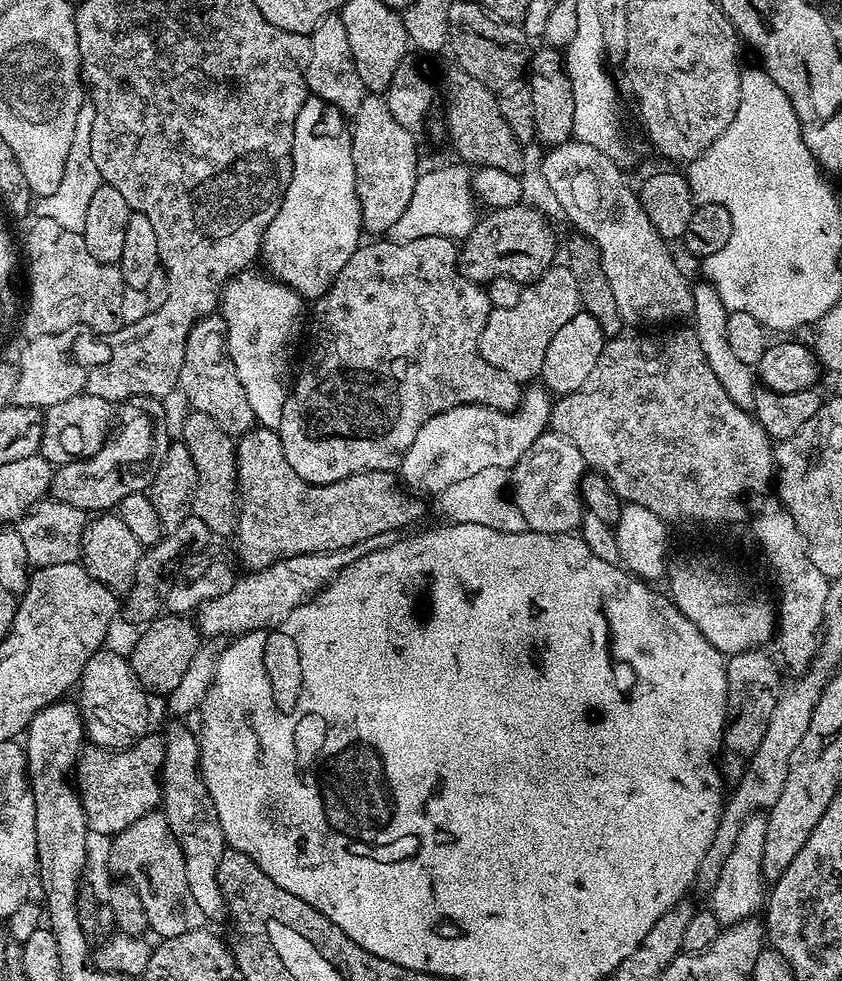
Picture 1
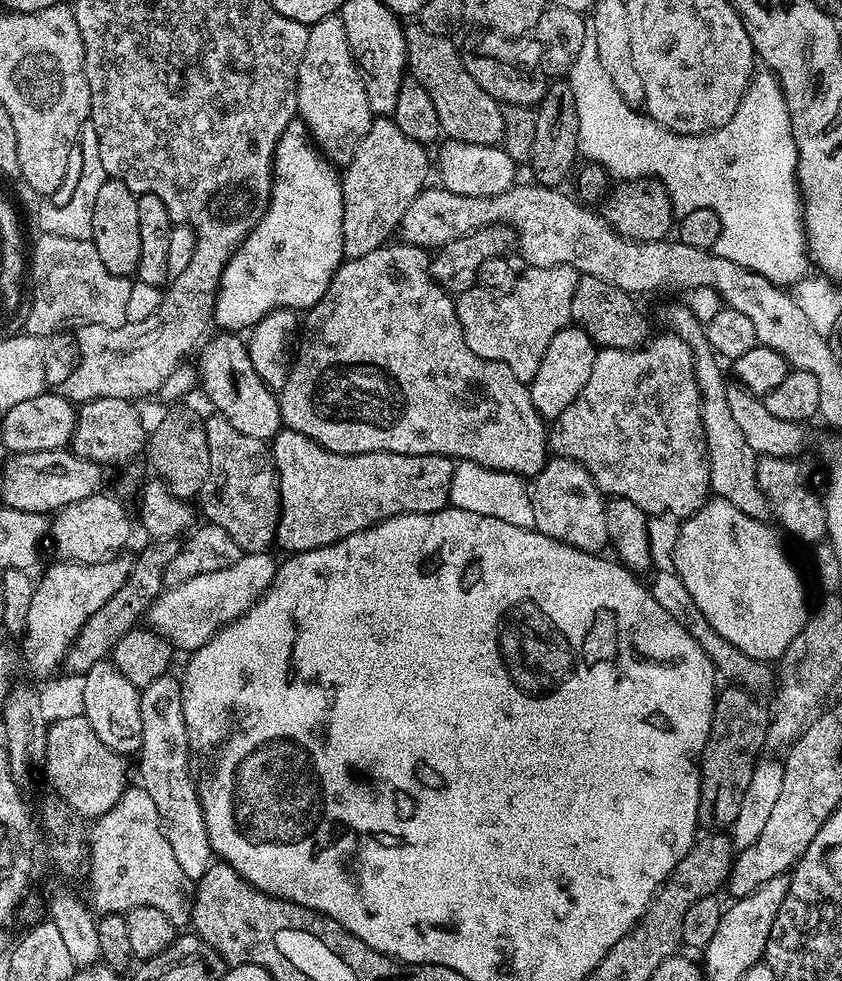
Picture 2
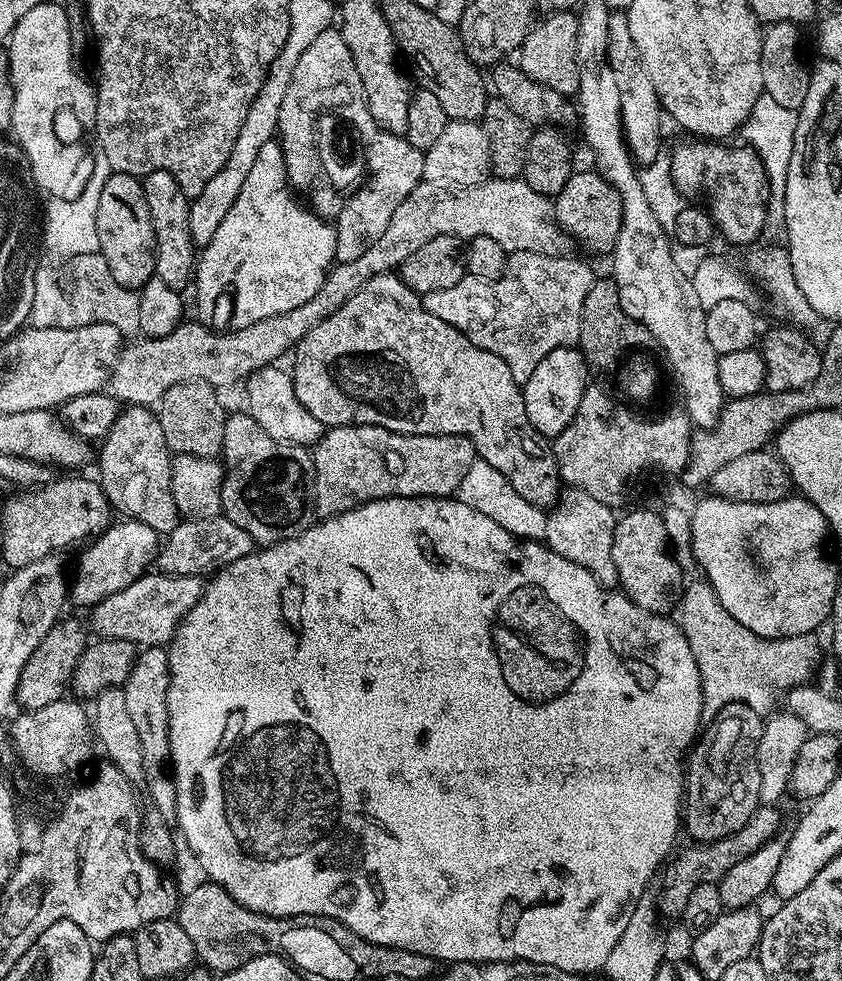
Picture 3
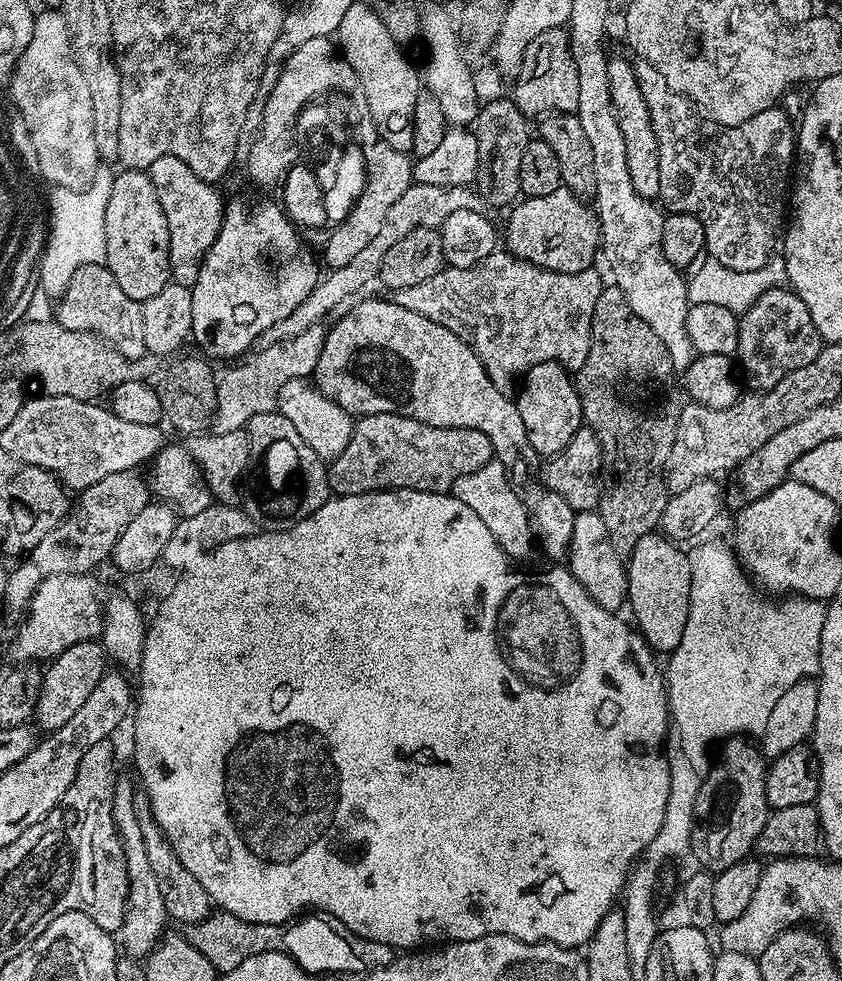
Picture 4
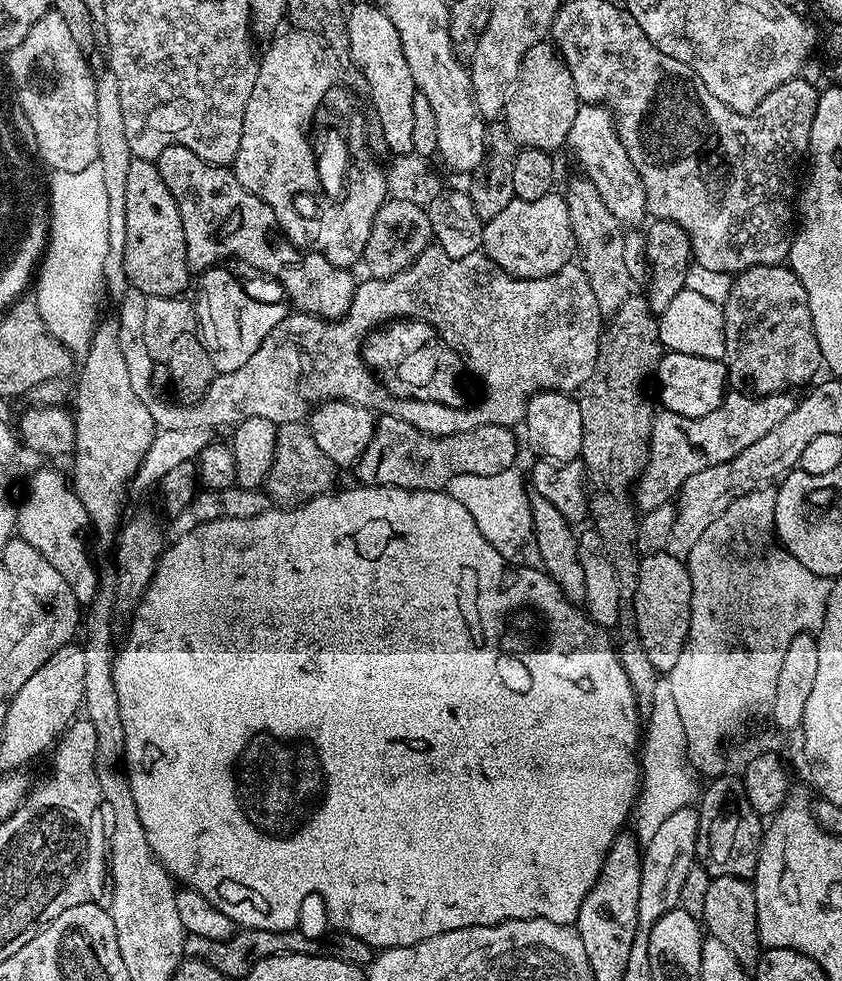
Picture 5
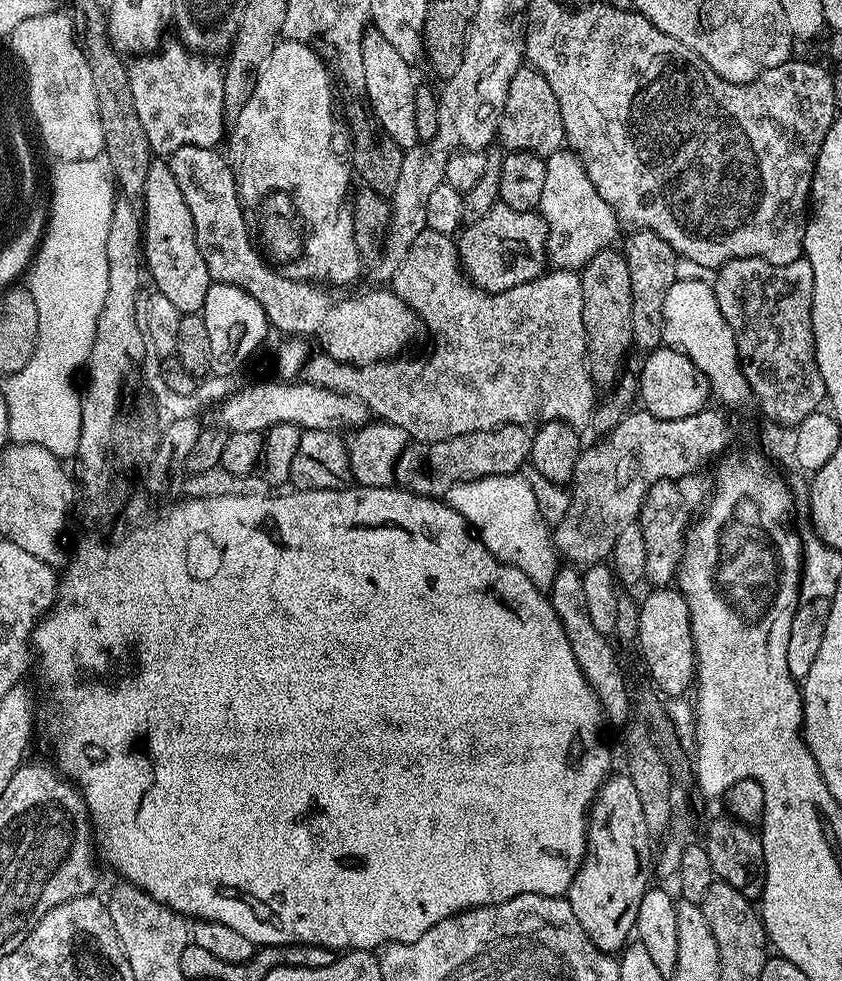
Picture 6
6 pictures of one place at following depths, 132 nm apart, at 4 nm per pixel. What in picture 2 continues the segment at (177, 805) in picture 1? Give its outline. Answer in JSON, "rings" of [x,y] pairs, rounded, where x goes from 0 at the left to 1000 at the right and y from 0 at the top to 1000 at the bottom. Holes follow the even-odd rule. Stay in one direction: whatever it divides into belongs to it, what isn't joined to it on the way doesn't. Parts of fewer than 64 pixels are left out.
{"rings":[[[201,687],[185,691],[166,706],[166,723],[169,724],[169,760],[164,768],[166,774],[165,802],[178,809],[183,822],[188,822],[190,837],[195,843],[197,854],[202,858],[202,866],[207,866],[207,876],[221,895],[234,898],[245,891],[247,882],[253,880],[254,870],[249,862],[249,854],[245,850],[245,838],[240,830],[240,818],[233,804],[234,796],[228,795],[228,787],[223,784],[223,745],[216,720],[215,694]]]}

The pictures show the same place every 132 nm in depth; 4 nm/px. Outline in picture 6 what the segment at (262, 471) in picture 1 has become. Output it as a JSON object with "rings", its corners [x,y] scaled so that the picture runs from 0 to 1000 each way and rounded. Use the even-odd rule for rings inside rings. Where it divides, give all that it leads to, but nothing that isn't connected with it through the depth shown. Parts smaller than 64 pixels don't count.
{"rings":[[[602,432],[576,440],[549,442],[525,451],[501,453],[486,451],[470,472],[469,492],[493,506],[526,507],[534,495],[578,485],[606,485],[628,472],[632,463],[632,440],[620,432]]]}

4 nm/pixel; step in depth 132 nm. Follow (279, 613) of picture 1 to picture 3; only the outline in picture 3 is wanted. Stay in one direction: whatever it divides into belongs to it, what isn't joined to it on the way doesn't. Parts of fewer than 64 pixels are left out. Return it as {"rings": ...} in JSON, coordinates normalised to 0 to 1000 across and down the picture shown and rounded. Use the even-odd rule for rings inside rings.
{"rings":[[[189,581],[165,587],[150,601],[131,606],[131,610],[108,621],[108,643],[125,652],[145,650],[163,659],[198,659],[204,655],[223,623],[238,613],[243,598],[243,592],[235,587],[196,587]]]}

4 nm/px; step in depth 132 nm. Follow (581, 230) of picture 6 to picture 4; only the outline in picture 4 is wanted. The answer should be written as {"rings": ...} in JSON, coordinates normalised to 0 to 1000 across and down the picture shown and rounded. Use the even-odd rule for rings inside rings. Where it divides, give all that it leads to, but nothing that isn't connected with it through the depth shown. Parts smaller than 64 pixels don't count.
{"rings":[[[728,56],[722,63],[722,78],[724,80],[724,100],[734,120],[734,128],[739,130],[739,137],[743,143],[743,169],[748,173],[748,186],[764,204],[774,206],[784,199],[784,174],[781,173],[781,145],[777,137],[777,128],[772,120],[772,112],[767,108],[767,100],[762,100],[760,85],[755,78],[755,71],[752,62],[740,61],[736,57]]]}

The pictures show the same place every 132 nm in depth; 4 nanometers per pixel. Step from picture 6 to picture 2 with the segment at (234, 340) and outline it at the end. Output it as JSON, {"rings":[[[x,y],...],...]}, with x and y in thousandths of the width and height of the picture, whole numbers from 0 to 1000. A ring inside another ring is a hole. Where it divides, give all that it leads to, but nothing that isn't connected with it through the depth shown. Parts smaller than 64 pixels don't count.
{"rings":[[[349,120],[342,125],[340,133],[335,133],[335,141],[330,141],[330,149],[323,162],[323,178],[323,201],[318,213],[268,267],[257,297],[257,311],[252,317],[255,333],[277,340],[289,339],[289,334],[303,334],[308,326],[325,314],[372,314],[382,300],[387,300],[397,279],[410,264],[406,249],[409,190],[400,172],[373,146],[371,136],[360,122]]]}

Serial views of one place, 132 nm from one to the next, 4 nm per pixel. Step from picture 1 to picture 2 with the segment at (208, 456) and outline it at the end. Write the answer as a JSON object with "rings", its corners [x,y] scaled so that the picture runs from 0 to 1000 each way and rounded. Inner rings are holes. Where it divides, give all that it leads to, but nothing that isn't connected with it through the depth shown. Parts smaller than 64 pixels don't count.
{"rings":[[[252,422],[241,431],[249,461],[247,489],[235,505],[238,518],[242,521],[241,529],[254,536],[264,536],[264,540],[268,540],[268,544],[283,552],[286,564],[318,563],[324,558],[333,531],[333,490],[323,473],[319,454],[306,446],[297,446],[297,442],[278,438],[271,427],[260,422]]]}

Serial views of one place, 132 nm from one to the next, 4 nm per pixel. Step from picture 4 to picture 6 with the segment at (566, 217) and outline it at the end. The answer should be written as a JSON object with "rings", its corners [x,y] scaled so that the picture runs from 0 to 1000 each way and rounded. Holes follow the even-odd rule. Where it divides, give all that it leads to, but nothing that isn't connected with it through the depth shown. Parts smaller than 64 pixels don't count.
{"rings":[[[590,206],[582,218],[577,218],[577,222],[568,222],[568,226],[555,229],[545,238],[544,256],[546,271],[564,293],[575,298],[610,296],[610,292],[620,292],[626,285],[637,285],[647,276],[651,265],[651,230],[640,215],[612,216],[606,214],[606,210]]]}

